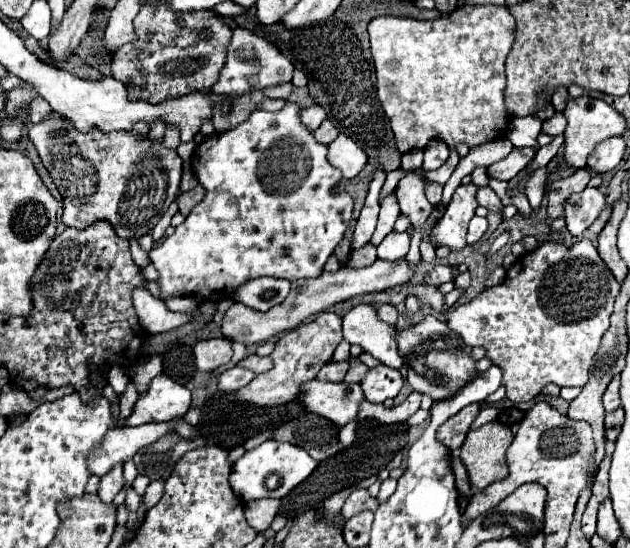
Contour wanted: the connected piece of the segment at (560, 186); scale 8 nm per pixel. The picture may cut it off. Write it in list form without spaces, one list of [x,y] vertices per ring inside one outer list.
[[[553,159],[547,167],[549,167],[549,217],[551,219],[559,219],[563,217],[565,213],[565,205],[567,205],[567,199],[573,195],[573,193],[579,193],[587,187],[589,179],[591,179],[591,173],[587,169],[579,169],[575,171],[575,175],[571,177],[561,177],[561,179],[555,179],[555,165],[557,165],[557,159]]]

